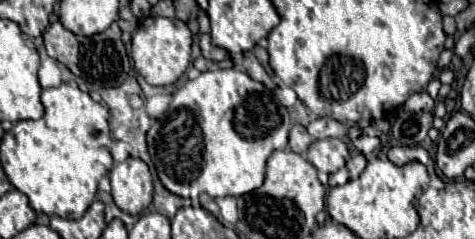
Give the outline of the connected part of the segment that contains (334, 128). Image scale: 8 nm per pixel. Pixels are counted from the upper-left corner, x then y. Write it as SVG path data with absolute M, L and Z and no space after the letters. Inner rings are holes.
M315 118L315 120L311 120L311 124L307 126L307 132L315 140L345 138L347 136L347 128L341 122L333 120L333 118Z

